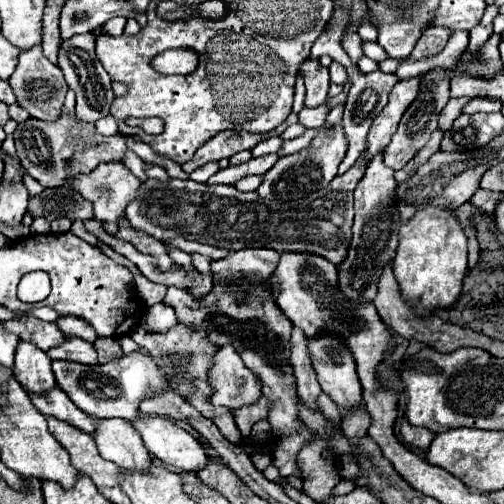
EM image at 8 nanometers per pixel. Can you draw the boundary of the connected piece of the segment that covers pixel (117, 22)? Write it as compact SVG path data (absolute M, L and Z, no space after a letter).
M114 17L114 19L104 23L104 33L108 33L108 35L122 35L124 33L124 25L126 25L124 17Z

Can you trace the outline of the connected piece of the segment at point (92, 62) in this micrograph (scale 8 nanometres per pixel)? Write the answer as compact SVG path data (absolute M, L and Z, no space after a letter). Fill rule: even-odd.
M84 33L84 35L74 35L72 39L62 41L60 47L60 69L66 77L66 83L70 89L74 89L76 93L76 117L80 121L98 121L104 115L108 115L108 109L114 101L114 93L112 93L112 81L108 77L108 73L104 71L102 63L98 61L96 53L94 53L94 35L92 33Z

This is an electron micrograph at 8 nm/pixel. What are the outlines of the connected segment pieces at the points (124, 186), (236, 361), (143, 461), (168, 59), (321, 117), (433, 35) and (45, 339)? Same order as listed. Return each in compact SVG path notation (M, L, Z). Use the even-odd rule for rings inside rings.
M100 163L90 175L78 175L68 185L84 199L94 203L94 217L98 221L118 221L126 205L136 197L140 181L136 175L130 175L130 171L126 171L122 163Z
M230 345L222 347L214 355L210 385L214 387L214 395L210 397L212 405L222 405L228 409L256 403L262 397L258 379L254 379L254 373L242 363L240 355Z
M94 419L94 423L96 423L94 441L104 459L126 469L136 469L136 471L150 469L152 457L148 457L150 453L146 451L138 431L130 427L130 421Z
M170 49L170 51L164 51L160 53L156 59L154 59L154 69L158 69L160 73L192 73L194 69L198 67L198 53L194 51L188 51L188 49Z
M322 103L322 107L316 107L316 109L304 107L298 115L300 115L300 123L310 129L310 127L322 127L328 113L330 113L330 107L326 103Z
M428 27L428 31L424 31L418 45L414 47L412 59L426 59L426 57L440 53L446 47L450 35L452 31L446 27Z
M22 315L18 319L6 321L4 327L10 333L16 333L22 341L30 341L30 343L38 345L42 351L48 351L50 347L58 347L58 343L62 343L62 339L68 339L58 329L56 323L46 323L32 315Z

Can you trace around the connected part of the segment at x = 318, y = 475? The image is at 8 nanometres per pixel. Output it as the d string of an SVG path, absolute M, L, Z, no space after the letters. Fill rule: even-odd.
M316 437L316 441L306 445L298 455L298 463L304 473L304 493L318 503L330 497L334 485L340 481L336 467L330 461L322 459L324 449L330 449L328 443Z

